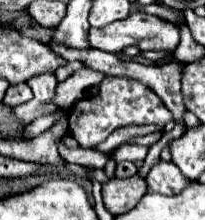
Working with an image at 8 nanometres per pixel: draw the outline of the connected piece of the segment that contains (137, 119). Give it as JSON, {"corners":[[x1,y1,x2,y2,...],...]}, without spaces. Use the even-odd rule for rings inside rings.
{"corners":[[106,77,100,83,100,91,94,97,86,97,76,101,70,107,70,133,80,143,80,147,96,147,98,143,106,141,106,137,126,125,160,125,164,127,168,121,172,121,170,111,166,111,164,103,150,91,148,87,142,87,136,79,126,77]]}

